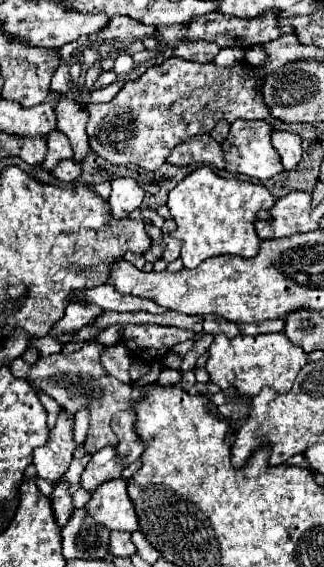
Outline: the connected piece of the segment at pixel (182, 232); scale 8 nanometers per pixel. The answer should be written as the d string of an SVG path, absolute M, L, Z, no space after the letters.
M207 165L191 171L183 181L175 185L175 189L169 193L167 199L169 213L177 223L177 229L171 231L169 235L173 239L183 241L179 255L183 265L187 269L195 269L201 261L215 255L253 257L261 243L253 227L257 211L271 209L273 203L275 199L265 185L219 177Z

